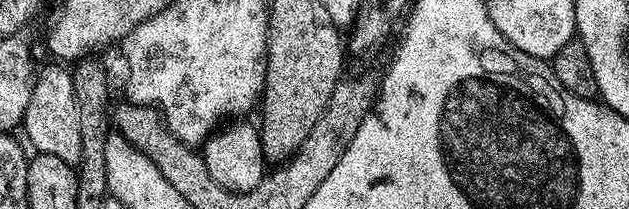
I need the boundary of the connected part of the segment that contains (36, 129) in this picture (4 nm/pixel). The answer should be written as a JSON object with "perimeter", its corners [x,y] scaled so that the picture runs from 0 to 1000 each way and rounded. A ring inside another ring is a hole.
{"perimeter":[[[103,316],[73,321],[59,344],[51,483],[45,483],[38,612],[56,727],[83,751],[95,751],[95,770],[122,789],[130,775],[130,660],[127,656],[127,555],[121,522],[121,426],[118,368]]]}

